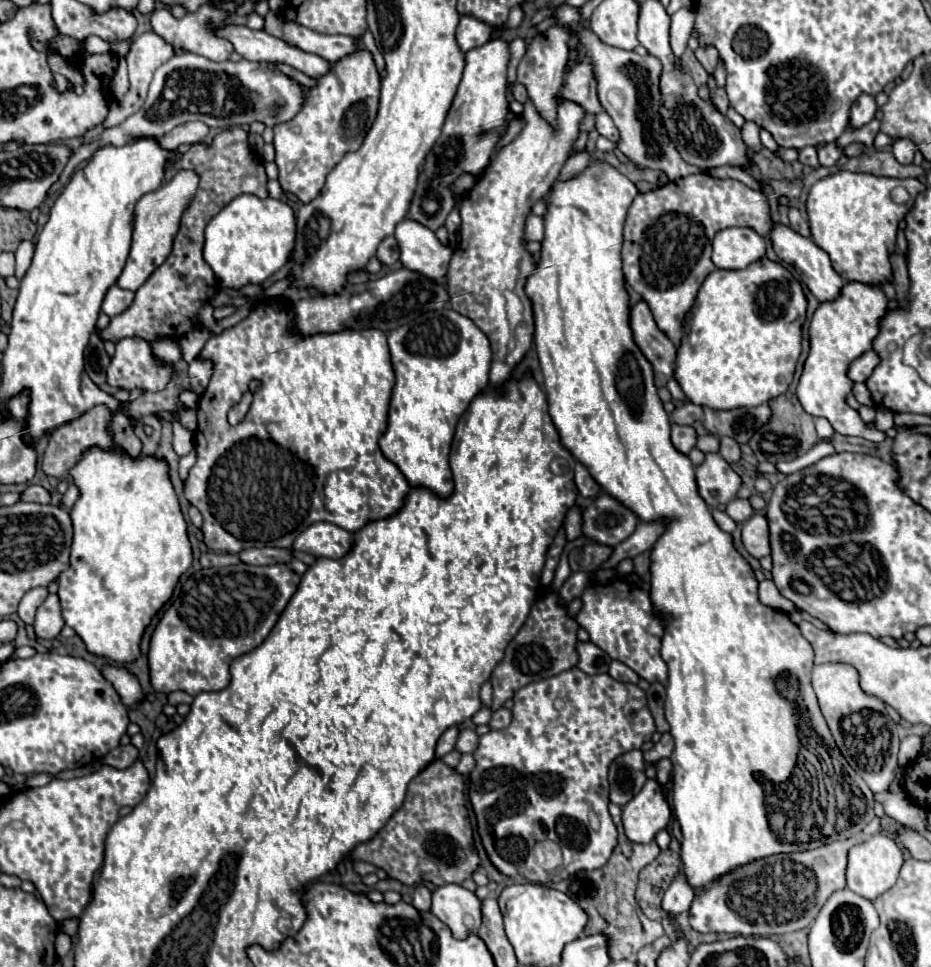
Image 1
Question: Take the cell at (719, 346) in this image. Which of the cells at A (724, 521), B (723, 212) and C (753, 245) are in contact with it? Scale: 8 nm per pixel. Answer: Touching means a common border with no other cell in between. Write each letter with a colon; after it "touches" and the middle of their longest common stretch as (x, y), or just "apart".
A: apart
B: touches (693, 304)
C: touches (740, 268)

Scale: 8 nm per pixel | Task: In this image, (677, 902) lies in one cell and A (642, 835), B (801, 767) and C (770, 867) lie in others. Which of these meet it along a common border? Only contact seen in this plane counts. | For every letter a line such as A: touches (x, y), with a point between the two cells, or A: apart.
A: apart
B: touches (688, 880)
C: touches (692, 900)

